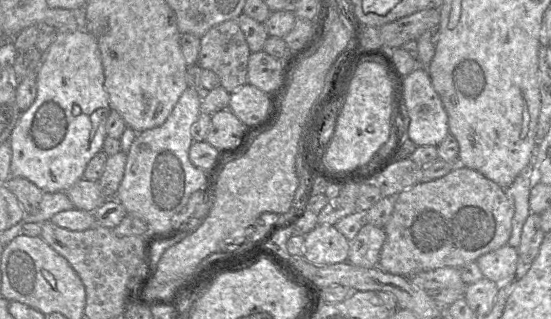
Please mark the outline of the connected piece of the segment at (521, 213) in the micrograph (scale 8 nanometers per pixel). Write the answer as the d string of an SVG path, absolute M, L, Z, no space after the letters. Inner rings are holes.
M534 162L523 172L521 172L511 186L508 193L513 201L514 214L511 224L511 234L507 244L517 248L521 240L522 226L530 215L529 194L534 181Z

